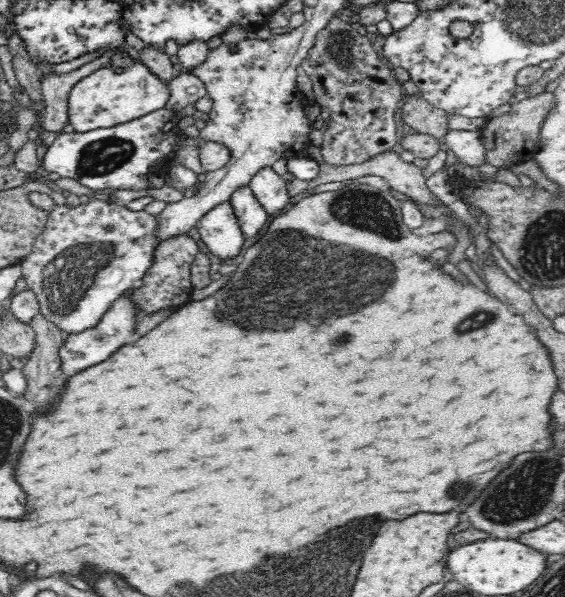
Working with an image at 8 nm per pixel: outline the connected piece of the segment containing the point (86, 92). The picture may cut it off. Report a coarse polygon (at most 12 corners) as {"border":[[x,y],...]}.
{"border":[[141,61],[74,85],[69,124],[89,132],[166,106],[170,89]]}

